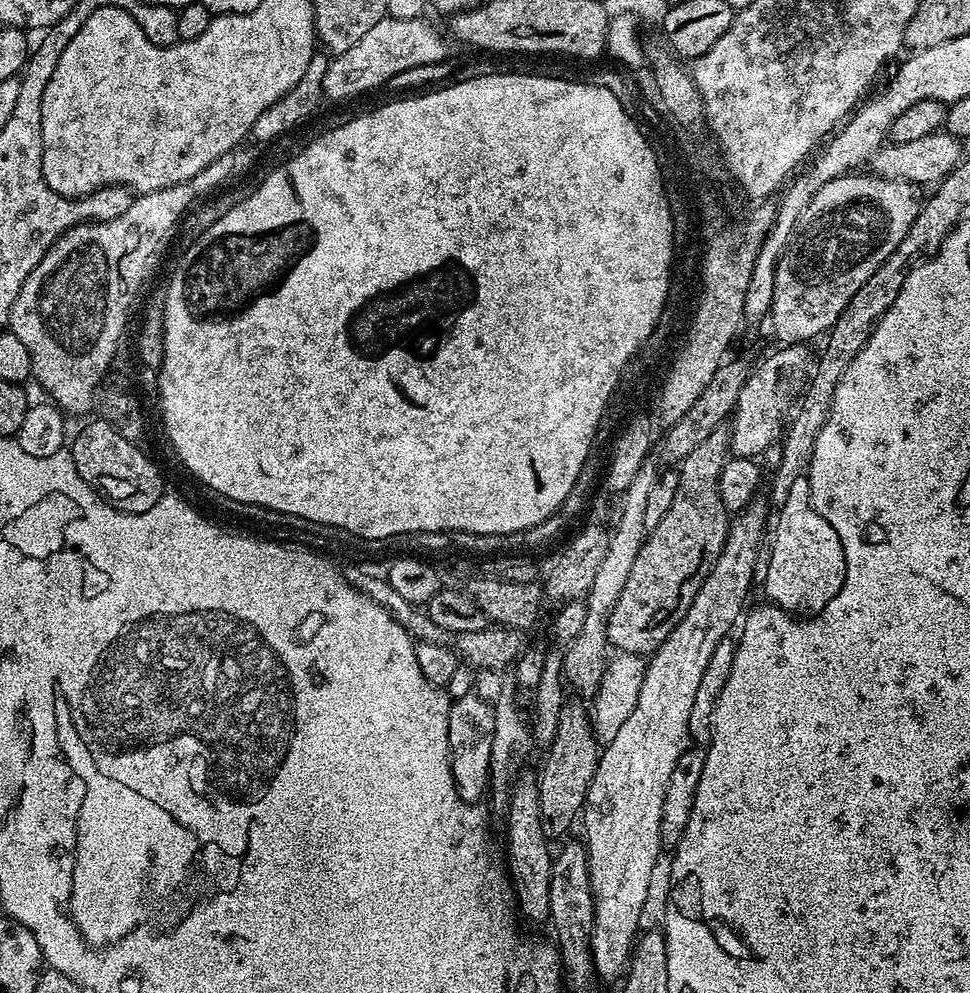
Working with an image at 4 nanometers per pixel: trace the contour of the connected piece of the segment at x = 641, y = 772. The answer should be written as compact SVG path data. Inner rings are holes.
M753 500L751 506L745 508L729 523L728 537L723 550L720 551L720 557L712 563L708 575L703 577L702 583L691 593L690 610L686 610L682 622L678 622L678 626L670 630L666 642L662 642L662 646L658 646L656 651L647 657L642 690L638 690L634 714L626 718L626 722L618 730L618 735L610 743L603 745L598 770L594 770L594 778L590 782L590 790L586 794L586 802L582 809L582 840L588 849L592 896L596 900L596 913L592 923L592 960L601 977L616 976L619 972L620 976L625 971L634 939L641 931L639 915L646 900L654 862L662 852L660 823L666 786L670 786L670 774L674 774L678 758L682 758L682 754L690 747L688 735L694 727L694 698L698 698L698 685L702 682L702 674L706 674L710 654L714 654L718 642L722 642L722 638L733 631L731 628L737 627L745 611L744 603L748 600L748 591L752 588L752 575L756 572L756 559L760 556L760 543L763 540L765 543L766 540L764 527L767 529L770 524L770 514L768 518L768 508L762 500Z

